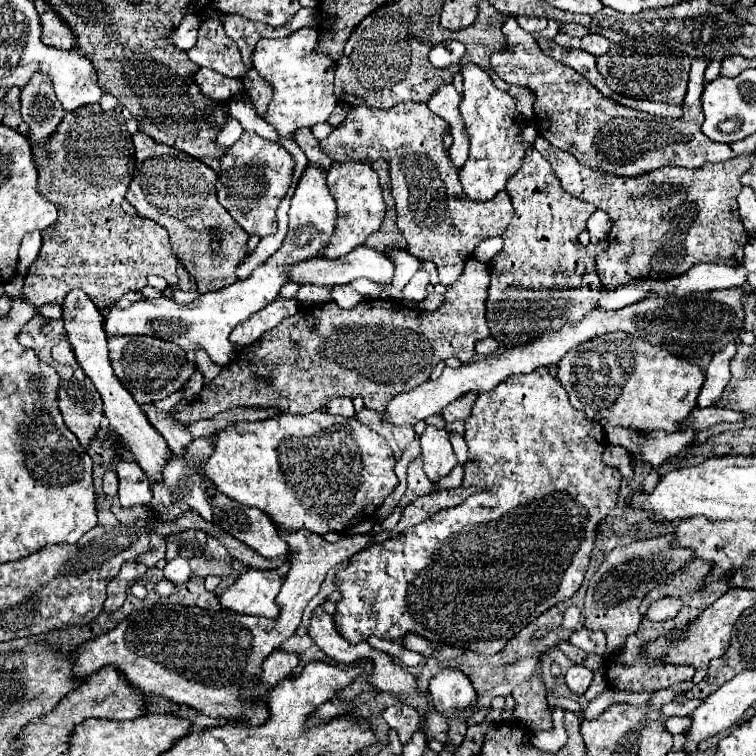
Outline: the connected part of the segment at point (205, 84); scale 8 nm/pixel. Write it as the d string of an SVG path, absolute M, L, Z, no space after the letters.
M201 68L195 74L195 82L207 98L213 98L217 102L225 102L227 98L243 92L243 80L241 78L227 78L223 74L211 72L207 68Z

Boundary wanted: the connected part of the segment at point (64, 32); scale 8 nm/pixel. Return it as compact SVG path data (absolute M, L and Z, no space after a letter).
M45 10L45 14L41 16L41 40L43 44L51 46L51 48L59 48L59 50L69 50L75 42L71 28L61 20L61 16L57 12Z

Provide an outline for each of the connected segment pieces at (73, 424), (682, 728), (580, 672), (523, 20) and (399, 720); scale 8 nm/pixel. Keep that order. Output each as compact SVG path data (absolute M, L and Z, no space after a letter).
M73 364L73 378L59 388L59 410L65 426L77 436L81 446L87 446L103 420L101 396L91 380Z
M685 716L685 718L667 718L665 720L665 728L671 734L683 734L683 732L687 732L689 724L691 724L691 718L689 716Z
M571 666L565 674L565 684L569 686L571 692L583 696L587 692L587 688L591 686L593 680L593 672L585 666Z
M519 16L517 22L519 22L519 26L521 26L523 30L527 30L527 32L539 32L539 30L543 30L543 28L547 26L547 18L529 18L529 16Z
M395 704L395 706L389 706L385 712L383 712L383 718L385 722L399 734L401 742L407 744L407 740L411 740L413 732L419 728L419 724L423 722L421 718L421 712L413 710L411 706L407 704Z

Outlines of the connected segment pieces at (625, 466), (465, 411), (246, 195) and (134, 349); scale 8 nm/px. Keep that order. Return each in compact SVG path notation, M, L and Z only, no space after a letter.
M609 446L605 452L603 452L603 462L607 466L615 466L623 478L631 480L633 478L633 468L631 468L631 460L627 458L627 452L621 448L621 446Z
M467 392L467 396L461 396L459 400L447 404L447 408L443 408L441 416L445 418L445 422L455 422L455 420L467 420L467 416L471 414L471 408L477 400L475 392Z
M243 132L243 136L221 158L217 180L217 198L221 206L245 232L261 238L277 232L275 210L291 186L293 174L291 154L283 146L263 139L255 132Z
M111 336L109 338L111 366L121 384L133 394L137 404L151 404L177 392L195 372L195 364L185 358L185 352L165 340L151 336Z

